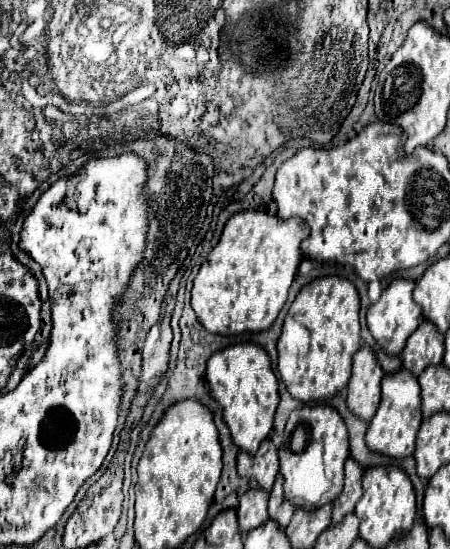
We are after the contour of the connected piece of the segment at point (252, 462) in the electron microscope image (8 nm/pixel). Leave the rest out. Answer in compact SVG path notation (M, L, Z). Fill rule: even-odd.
M264 439L256 455L248 455L246 451L240 451L238 473L244 477L254 477L262 489L270 491L278 475L278 453L272 441Z

